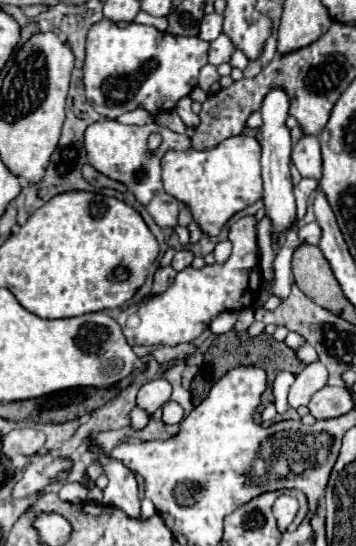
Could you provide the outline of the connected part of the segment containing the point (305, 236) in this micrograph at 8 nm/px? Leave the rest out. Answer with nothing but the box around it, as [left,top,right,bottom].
[299,223,321,245]

